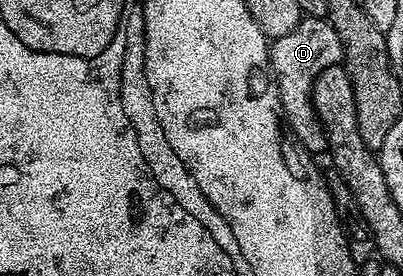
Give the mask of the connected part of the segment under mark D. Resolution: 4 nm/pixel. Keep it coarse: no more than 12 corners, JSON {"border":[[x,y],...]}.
{"border":[[308,16],[269,48],[279,107],[304,153],[328,151],[311,101],[343,64],[326,18]]}

